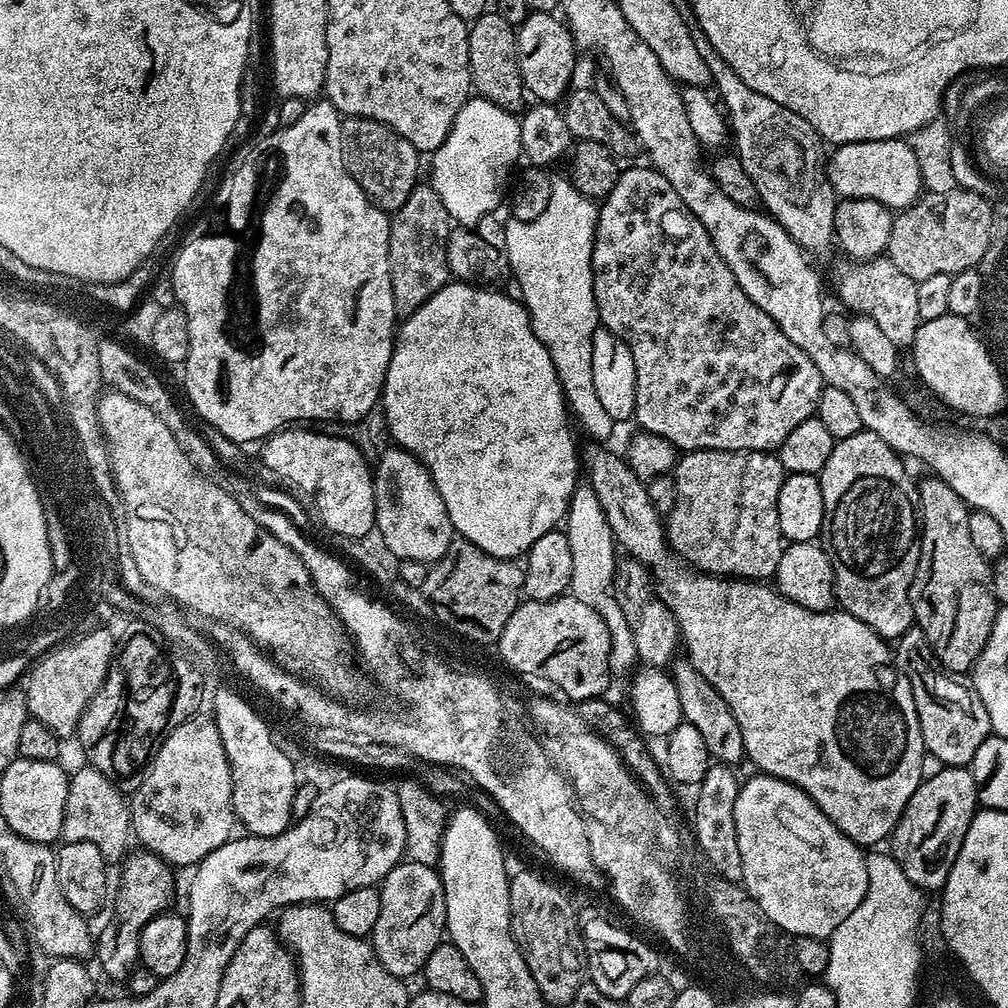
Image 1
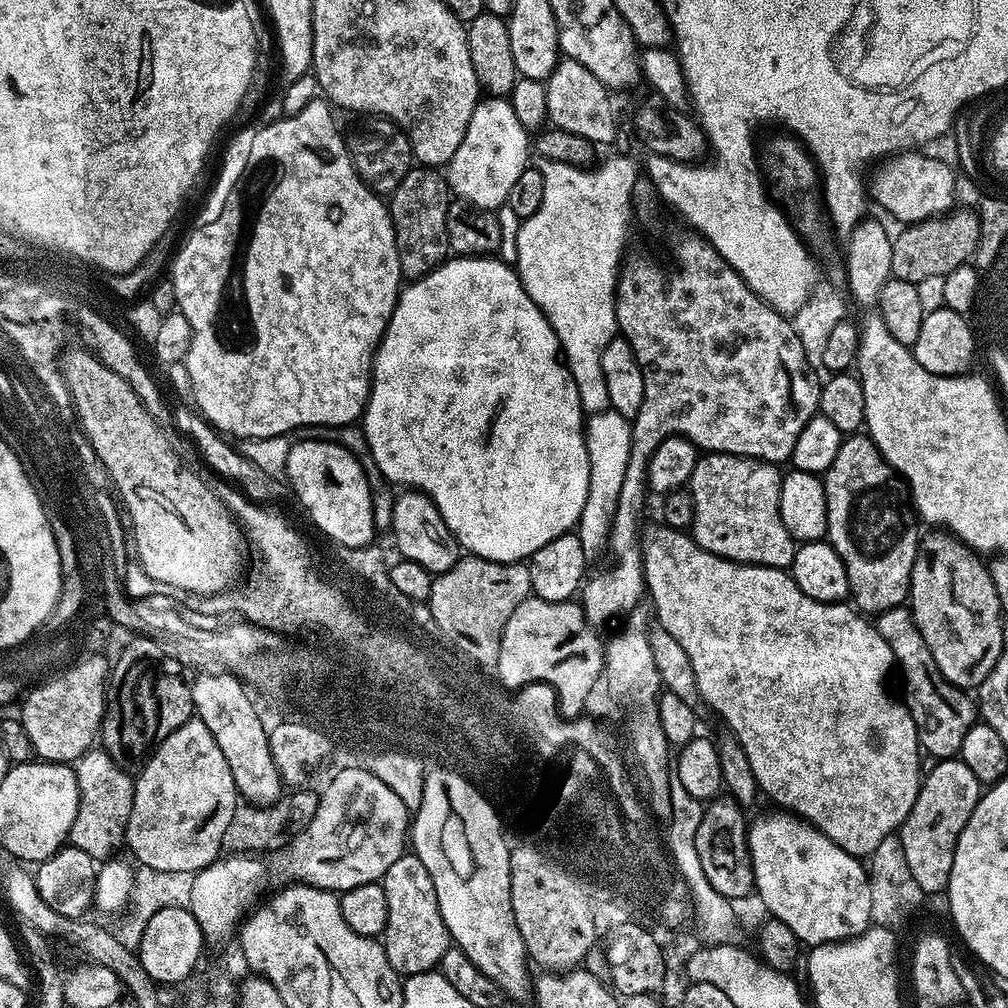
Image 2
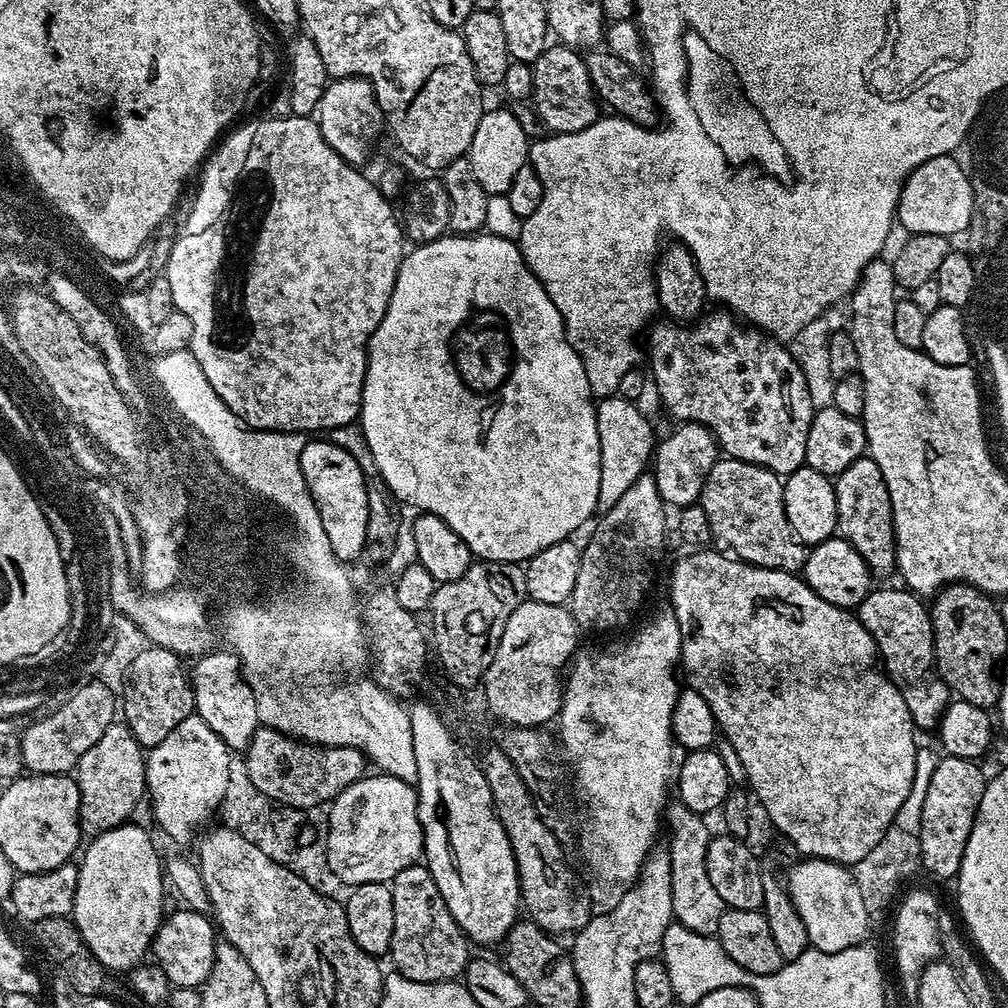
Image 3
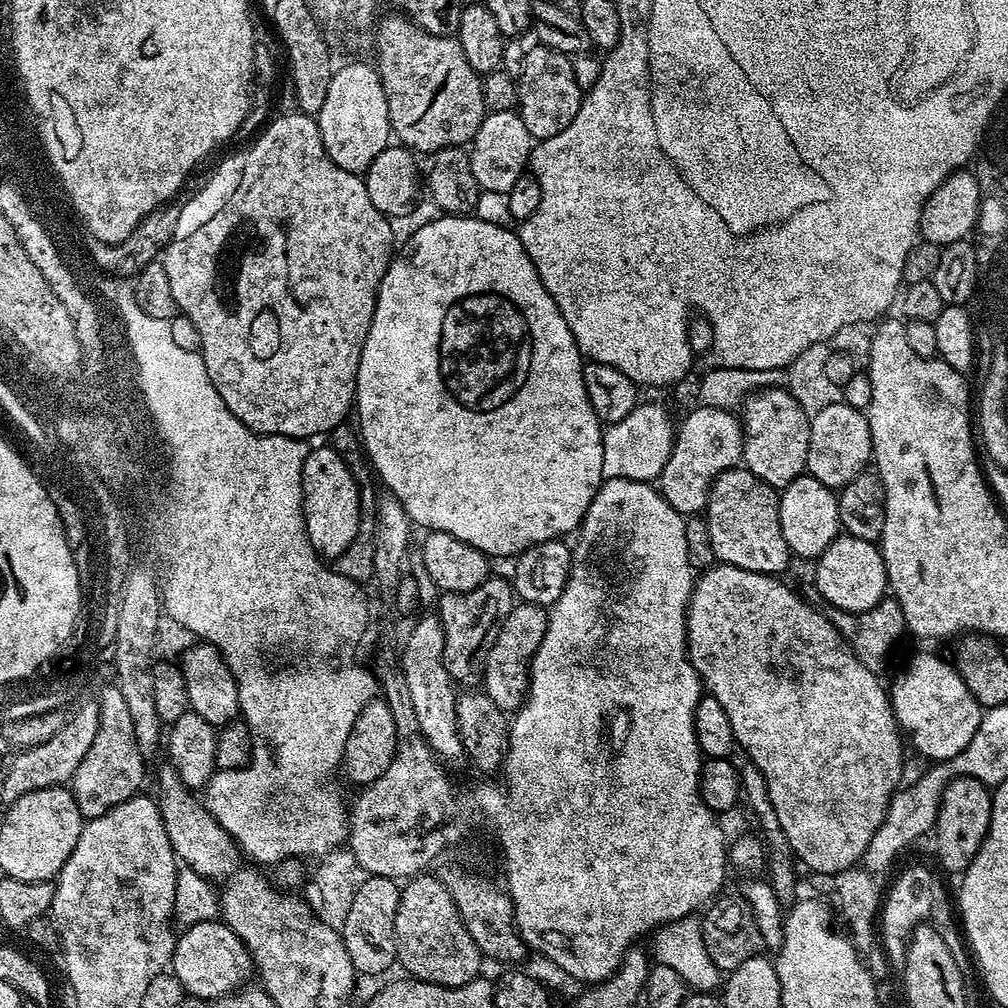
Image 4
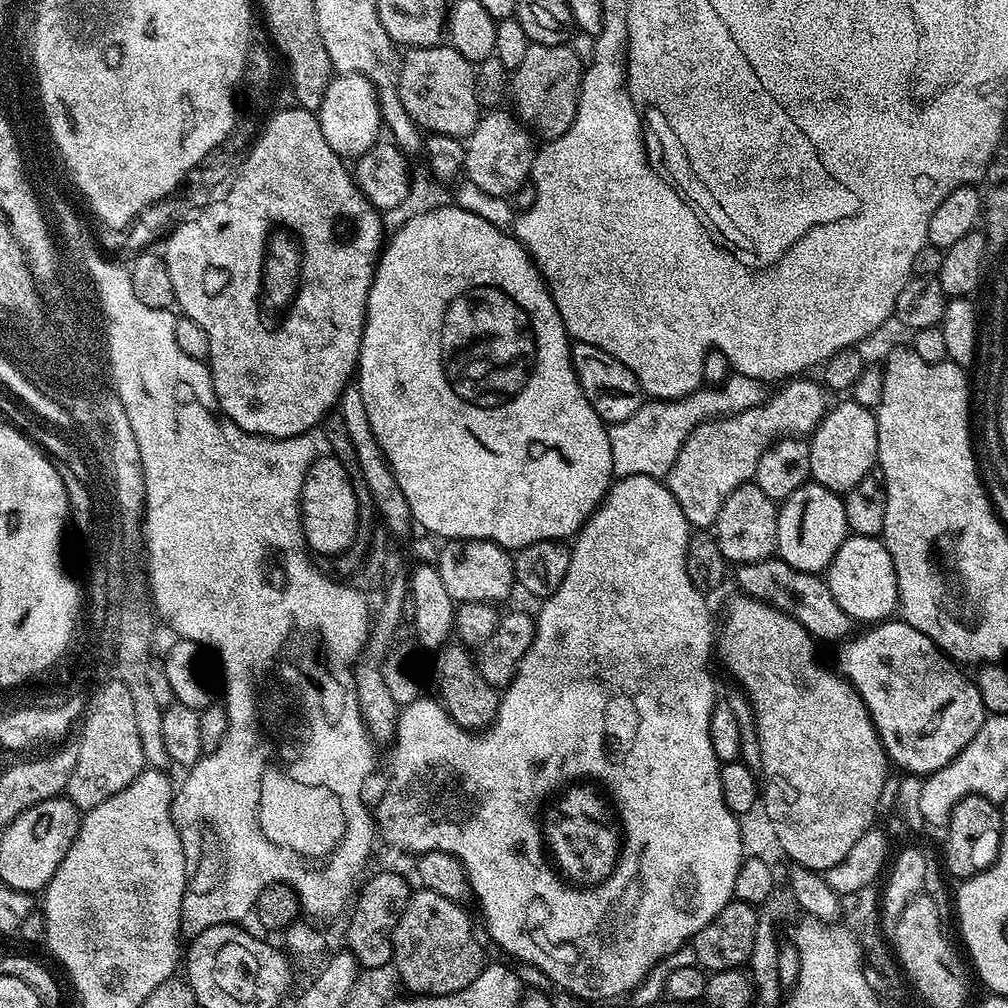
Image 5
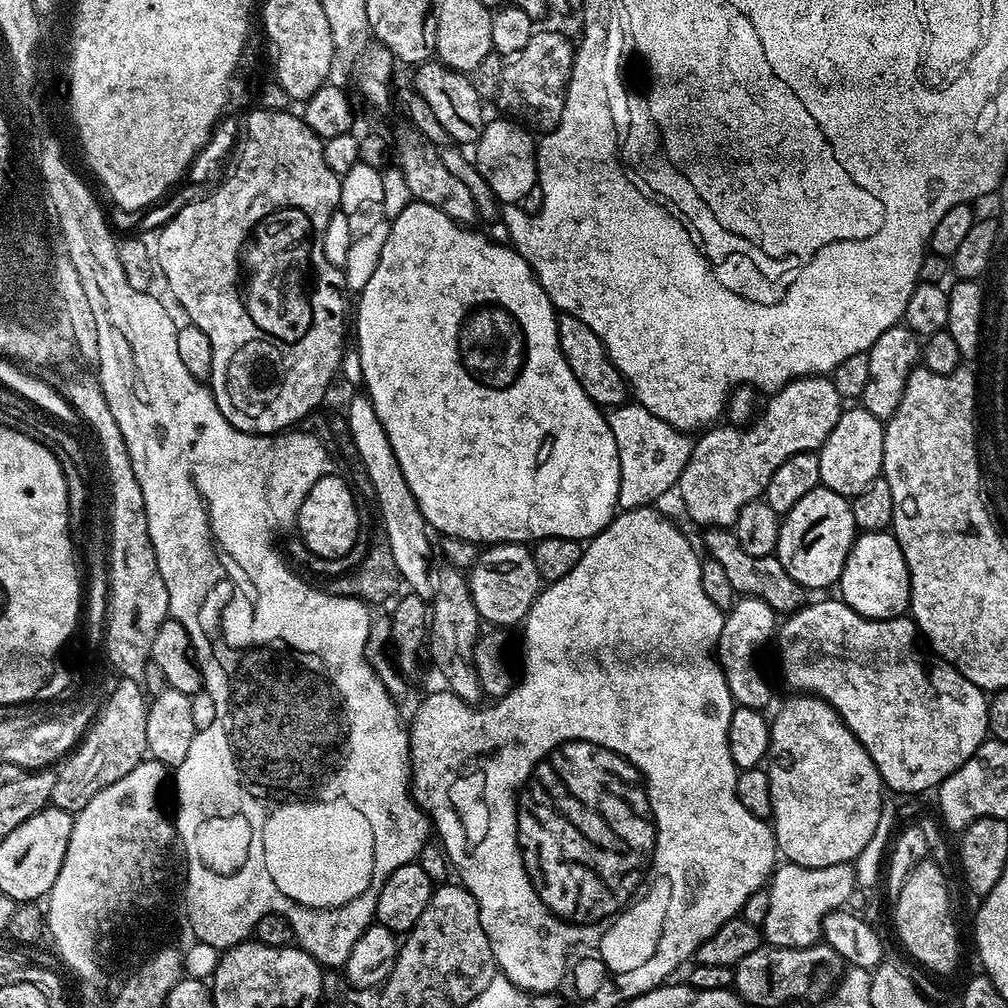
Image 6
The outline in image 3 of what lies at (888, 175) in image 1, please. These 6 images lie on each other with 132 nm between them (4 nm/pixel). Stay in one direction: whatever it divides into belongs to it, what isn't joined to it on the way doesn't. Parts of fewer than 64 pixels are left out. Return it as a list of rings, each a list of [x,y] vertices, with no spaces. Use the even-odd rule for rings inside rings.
[[[955,155],[930,158],[930,162],[922,162],[922,166],[910,174],[896,207],[899,227],[901,224],[905,233],[938,234],[955,238],[959,232],[964,234],[969,231],[975,206],[972,183],[965,165],[963,168],[956,159]]]

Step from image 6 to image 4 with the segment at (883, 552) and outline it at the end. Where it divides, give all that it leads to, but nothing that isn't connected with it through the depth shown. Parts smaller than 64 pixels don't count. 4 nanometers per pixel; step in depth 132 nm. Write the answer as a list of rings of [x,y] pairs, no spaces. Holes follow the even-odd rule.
[[[841,534],[815,561],[814,567],[816,588],[821,598],[829,600],[832,608],[840,608],[843,612],[870,610],[878,601],[885,599],[889,591],[884,553],[871,540]]]

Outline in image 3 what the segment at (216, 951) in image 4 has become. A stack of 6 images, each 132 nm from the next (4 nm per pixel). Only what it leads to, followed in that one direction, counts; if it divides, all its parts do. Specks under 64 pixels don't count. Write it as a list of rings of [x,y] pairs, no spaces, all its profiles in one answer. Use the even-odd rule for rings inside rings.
[[[189,910],[169,911],[160,921],[160,929],[152,939],[150,949],[154,962],[166,974],[169,985],[177,988],[200,988],[205,984],[214,965],[217,929],[207,915]]]

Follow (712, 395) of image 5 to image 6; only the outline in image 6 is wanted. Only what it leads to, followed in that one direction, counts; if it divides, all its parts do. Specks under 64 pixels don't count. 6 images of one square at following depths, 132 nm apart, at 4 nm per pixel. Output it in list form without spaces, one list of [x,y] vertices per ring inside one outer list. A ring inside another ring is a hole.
[[[625,402],[612,408],[607,418],[614,442],[618,442],[619,507],[627,510],[655,505],[659,496],[666,495],[671,488],[673,491],[679,485],[682,470],[686,470],[686,462],[690,462],[693,437],[662,422],[662,418],[650,414],[650,410],[635,402]]]

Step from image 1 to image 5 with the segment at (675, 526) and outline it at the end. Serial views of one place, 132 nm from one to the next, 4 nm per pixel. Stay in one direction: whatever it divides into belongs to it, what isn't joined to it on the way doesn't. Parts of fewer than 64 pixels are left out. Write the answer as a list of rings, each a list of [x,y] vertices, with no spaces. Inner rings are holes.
[[[754,482],[738,486],[722,502],[722,510],[714,525],[714,535],[718,542],[718,550],[722,550],[725,560],[733,565],[749,564],[759,560],[771,560],[777,555],[778,542],[778,504]]]

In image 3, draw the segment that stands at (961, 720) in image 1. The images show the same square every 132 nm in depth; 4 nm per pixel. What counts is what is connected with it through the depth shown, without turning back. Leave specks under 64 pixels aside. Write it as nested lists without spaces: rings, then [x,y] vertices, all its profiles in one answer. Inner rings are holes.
[[[873,587],[867,598],[857,604],[854,615],[860,619],[862,626],[866,626],[868,633],[874,638],[876,651],[882,661],[883,671],[889,680],[893,680],[906,698],[906,710],[910,710],[910,718],[915,722],[917,729],[935,729],[943,718],[944,712],[950,703],[950,693],[944,684],[944,679],[936,673],[934,657],[932,655],[932,613],[929,605],[915,592],[909,592],[907,587],[879,588]]]

